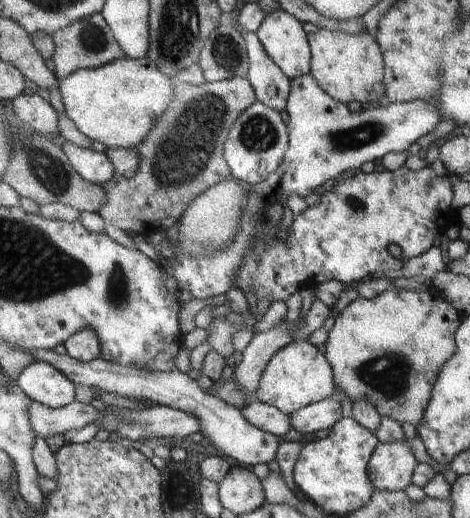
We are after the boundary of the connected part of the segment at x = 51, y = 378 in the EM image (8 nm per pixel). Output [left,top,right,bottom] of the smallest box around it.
[16,362,76,408]

